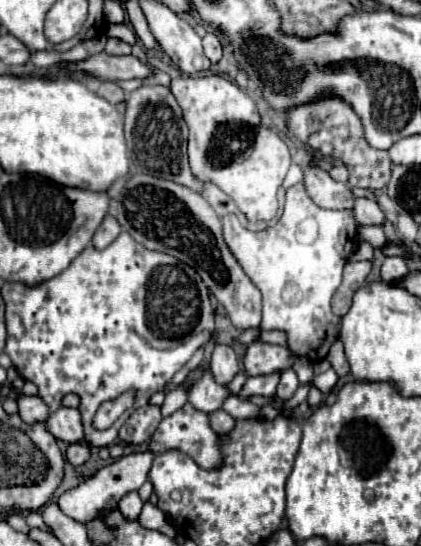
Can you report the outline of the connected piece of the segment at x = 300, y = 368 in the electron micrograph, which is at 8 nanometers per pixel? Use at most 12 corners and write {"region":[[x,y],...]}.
{"region":[[297,357],[293,366],[300,384],[312,382],[313,364]]}

